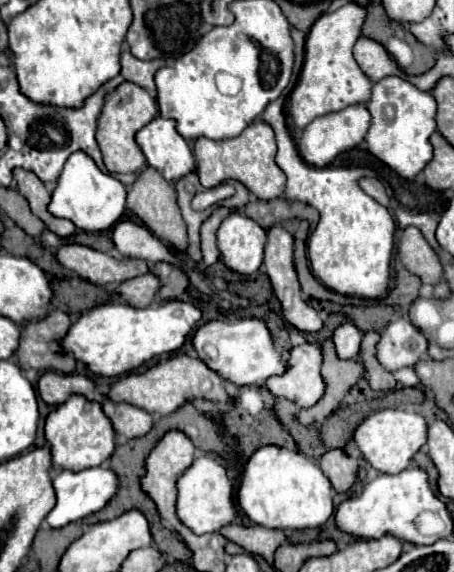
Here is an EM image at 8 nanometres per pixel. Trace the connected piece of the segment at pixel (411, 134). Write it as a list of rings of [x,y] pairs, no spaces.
[[[385,77],[377,81],[369,99],[371,127],[365,137],[369,151],[401,177],[413,179],[433,159],[433,145],[429,137],[437,129],[435,109],[437,101],[429,91],[421,91],[401,77]]]

